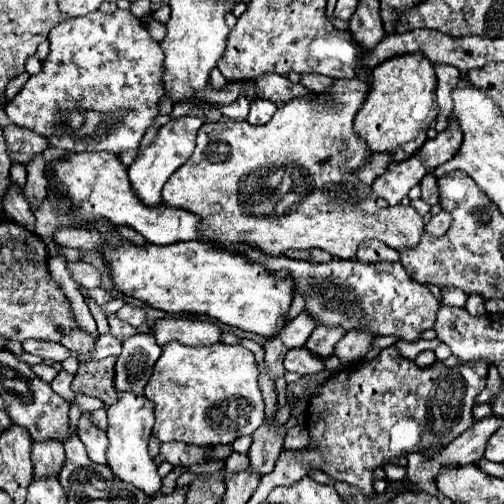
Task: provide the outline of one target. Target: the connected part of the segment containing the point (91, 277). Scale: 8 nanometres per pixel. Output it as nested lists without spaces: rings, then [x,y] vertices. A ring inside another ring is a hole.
[[[82,260],[66,262],[66,268],[68,268],[70,276],[74,278],[74,282],[80,284],[80,286],[84,286],[84,288],[96,288],[96,286],[100,284],[98,272],[96,272],[90,264],[86,264],[86,262],[82,262]]]

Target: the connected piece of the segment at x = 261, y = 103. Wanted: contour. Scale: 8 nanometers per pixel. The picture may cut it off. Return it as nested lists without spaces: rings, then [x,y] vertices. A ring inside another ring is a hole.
[[[252,100],[250,106],[250,114],[248,114],[248,122],[250,124],[266,124],[270,122],[272,114],[276,112],[276,104],[268,102],[268,100]]]

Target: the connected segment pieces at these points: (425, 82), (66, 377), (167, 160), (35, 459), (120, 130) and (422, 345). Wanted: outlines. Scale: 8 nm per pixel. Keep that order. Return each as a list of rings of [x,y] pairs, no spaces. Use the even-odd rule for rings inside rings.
[[[422,54],[390,58],[372,70],[372,88],[354,118],[354,132],[372,152],[390,152],[394,162],[406,160],[426,142],[426,130],[436,120],[436,72],[434,64]]]
[[[58,372],[58,376],[52,380],[52,390],[56,392],[56,394],[60,394],[62,398],[66,398],[66,400],[72,400],[76,394],[70,390],[70,382],[72,382],[72,374],[68,374],[68,372]]]
[[[180,116],[180,118],[172,118],[168,124],[164,124],[156,138],[152,140],[152,144],[136,158],[136,162],[128,168],[128,178],[132,182],[134,192],[140,196],[142,202],[146,204],[160,204],[160,192],[162,186],[166,184],[166,180],[170,178],[170,174],[174,174],[174,170],[178,170],[194,152],[196,146],[196,134],[200,130],[200,126],[204,124],[202,116]]]
[[[56,438],[34,442],[32,444],[32,464],[34,464],[34,478],[58,474],[58,470],[64,466],[62,442],[58,442]]]
[[[96,10],[56,24],[48,40],[50,54],[44,60],[42,70],[30,76],[24,88],[4,108],[10,122],[42,134],[52,148],[68,148],[74,152],[110,150],[114,154],[138,148],[146,128],[158,116],[156,104],[164,96],[160,80],[162,50],[144,30],[140,18],[130,14],[130,10],[116,10],[112,14]]]
[[[437,338],[433,340],[420,339],[416,342],[397,341],[393,346],[397,349],[400,356],[414,361],[417,355],[426,350],[432,350],[439,346],[441,341]]]

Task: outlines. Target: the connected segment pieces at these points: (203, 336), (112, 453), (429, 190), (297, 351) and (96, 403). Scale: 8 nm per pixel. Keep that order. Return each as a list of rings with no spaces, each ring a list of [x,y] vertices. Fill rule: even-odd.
[[[162,318],[152,326],[156,344],[162,348],[176,340],[186,346],[210,346],[220,342],[220,328],[212,322],[188,320],[188,318]]]
[[[120,392],[116,404],[108,408],[108,428],[106,428],[110,440],[106,452],[108,466],[120,480],[134,484],[136,488],[144,490],[148,496],[158,492],[162,486],[162,478],[158,476],[158,466],[148,456],[148,438],[152,434],[152,428],[154,428],[154,402],[148,400],[146,396],[134,392]]]
[[[428,174],[428,176],[420,182],[420,188],[422,188],[422,200],[424,200],[424,202],[428,202],[430,206],[434,206],[440,202],[438,186],[434,186],[434,178],[432,178],[432,174]]]
[[[292,348],[284,356],[284,368],[290,372],[298,372],[300,376],[306,376],[324,370],[324,362],[308,348]]]
[[[76,396],[72,404],[76,404],[82,412],[84,412],[84,410],[94,412],[94,410],[98,410],[98,408],[102,408],[102,406],[104,406],[98,398],[92,398],[92,396]]]

